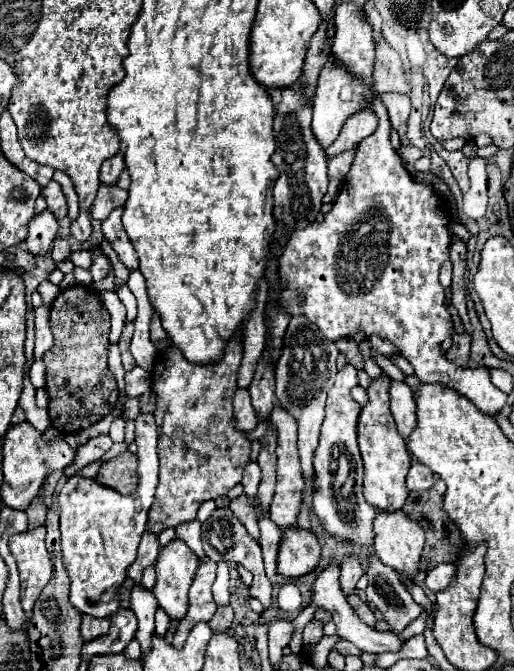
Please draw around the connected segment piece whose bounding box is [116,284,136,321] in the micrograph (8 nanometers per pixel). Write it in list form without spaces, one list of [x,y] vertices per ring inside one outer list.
[[[127,284],[120,286],[116,293],[122,303],[126,305],[126,311],[128,311],[126,321],[134,321],[134,317],[136,317],[136,299],[134,299],[134,295],[128,288]]]

